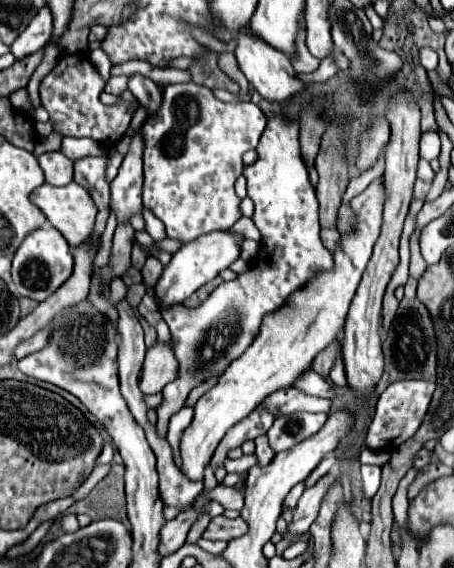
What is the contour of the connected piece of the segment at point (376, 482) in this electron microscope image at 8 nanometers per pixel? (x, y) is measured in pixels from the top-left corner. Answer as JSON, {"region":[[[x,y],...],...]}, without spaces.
{"region":[[[362,465],[362,481],[366,497],[372,497],[376,493],[376,487],[380,487],[380,473],[382,469],[376,465]]]}

